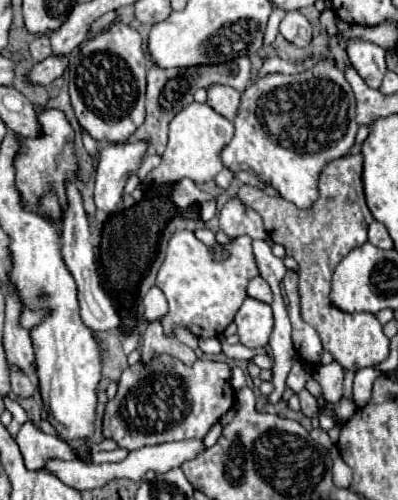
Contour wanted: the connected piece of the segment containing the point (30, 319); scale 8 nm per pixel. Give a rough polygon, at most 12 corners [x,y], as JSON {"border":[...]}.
{"border":[[28,311],[20,315],[20,325],[32,329],[48,311]]}

